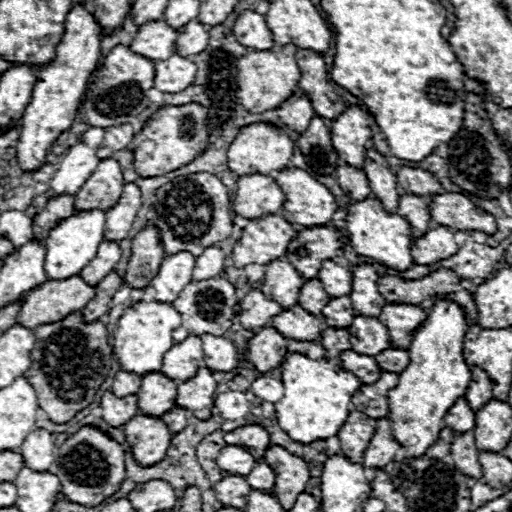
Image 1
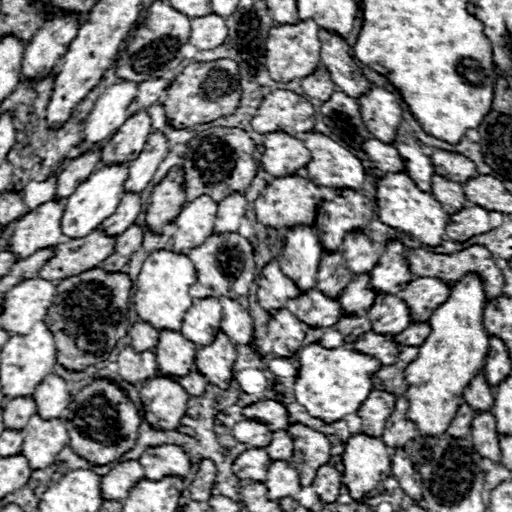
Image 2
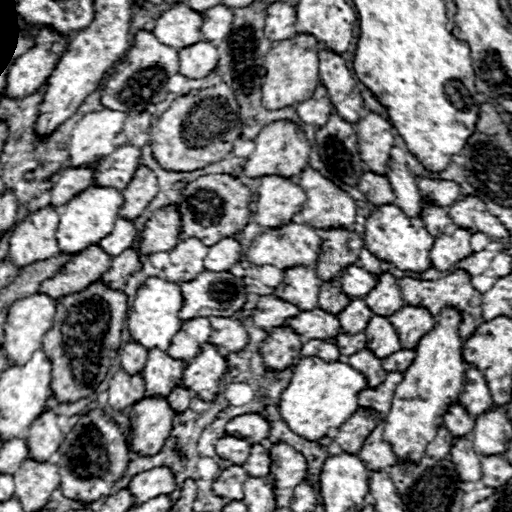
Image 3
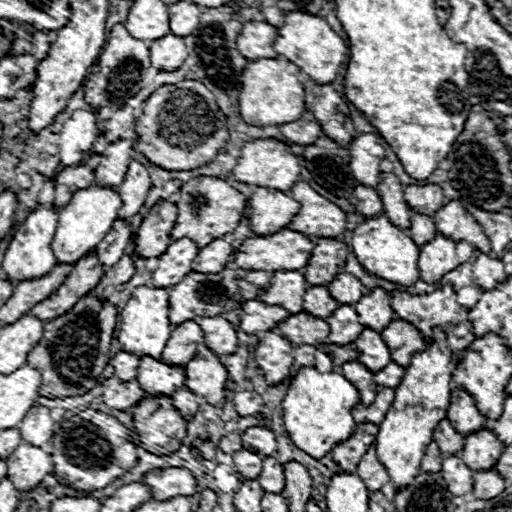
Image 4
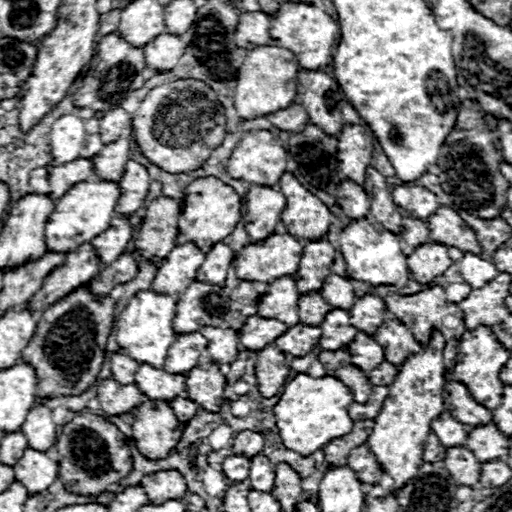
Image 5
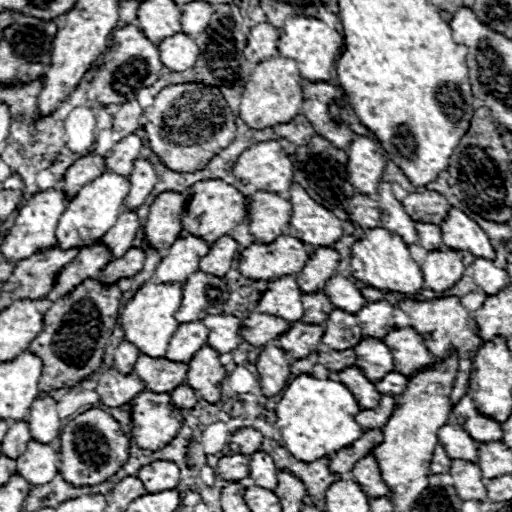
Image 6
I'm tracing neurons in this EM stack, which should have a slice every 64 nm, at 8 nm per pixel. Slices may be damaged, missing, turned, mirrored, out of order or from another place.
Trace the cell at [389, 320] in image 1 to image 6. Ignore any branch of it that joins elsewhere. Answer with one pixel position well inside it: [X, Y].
[407, 345]

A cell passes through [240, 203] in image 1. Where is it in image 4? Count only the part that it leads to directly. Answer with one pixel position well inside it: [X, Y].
[272, 210]

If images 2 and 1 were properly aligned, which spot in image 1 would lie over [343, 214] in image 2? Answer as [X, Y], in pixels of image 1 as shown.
[317, 251]

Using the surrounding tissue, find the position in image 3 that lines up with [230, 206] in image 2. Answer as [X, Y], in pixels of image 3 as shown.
[221, 252]

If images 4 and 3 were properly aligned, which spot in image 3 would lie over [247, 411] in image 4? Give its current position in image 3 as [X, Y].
[240, 401]

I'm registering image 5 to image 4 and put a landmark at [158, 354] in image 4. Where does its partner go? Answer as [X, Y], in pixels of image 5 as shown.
[159, 365]

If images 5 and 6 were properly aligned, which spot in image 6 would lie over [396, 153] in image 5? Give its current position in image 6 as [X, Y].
[405, 158]

